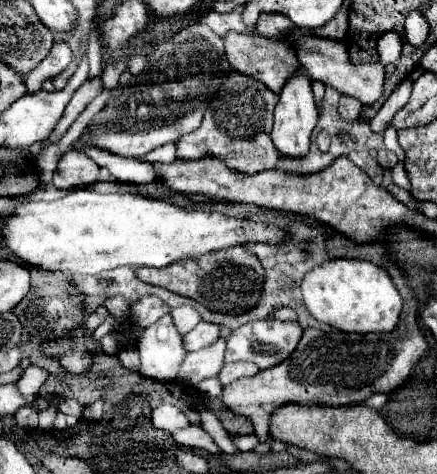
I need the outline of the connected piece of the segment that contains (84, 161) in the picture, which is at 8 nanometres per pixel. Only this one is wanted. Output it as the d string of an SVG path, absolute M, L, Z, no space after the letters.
M68 150L60 160L54 172L54 186L60 190L74 190L84 184L94 184L98 180L100 166L94 164L86 154Z

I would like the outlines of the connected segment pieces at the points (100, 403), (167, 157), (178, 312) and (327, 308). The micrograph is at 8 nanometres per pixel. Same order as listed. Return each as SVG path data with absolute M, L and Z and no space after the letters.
M96 400L96 402L92 402L92 404L86 406L84 412L82 412L82 416L88 418L88 420L100 420L102 414L104 414L104 400Z
M166 144L166 146L152 150L146 156L146 160L150 160L150 162L174 162L176 160L176 144Z
M180 306L180 308L172 308L172 318L176 322L176 328L186 334L192 328L198 326L198 322L202 322L202 316L192 308L192 306Z
M360 258L326 260L322 266L306 272L300 290L304 306L316 320L342 332L390 332L402 310L402 298L388 272Z

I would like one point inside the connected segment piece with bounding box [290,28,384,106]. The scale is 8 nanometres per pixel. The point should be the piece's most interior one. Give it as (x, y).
(322, 59)

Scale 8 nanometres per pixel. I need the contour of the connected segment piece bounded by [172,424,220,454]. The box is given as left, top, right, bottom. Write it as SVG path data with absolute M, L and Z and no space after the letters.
M188 426L188 428L182 428L182 430L174 430L172 432L174 440L182 446L188 446L188 448L196 448L196 450L204 450L204 452L210 452L210 454L218 454L220 448L216 446L216 442L210 438L208 432L204 432L200 426Z

